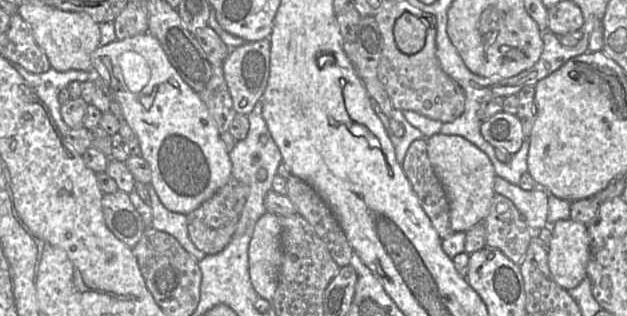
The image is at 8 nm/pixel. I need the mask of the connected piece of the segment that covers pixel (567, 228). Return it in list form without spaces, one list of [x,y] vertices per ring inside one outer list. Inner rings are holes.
[[[571,218],[551,226],[552,238],[547,245],[548,266],[555,282],[569,290],[587,277],[590,255],[588,227]]]

